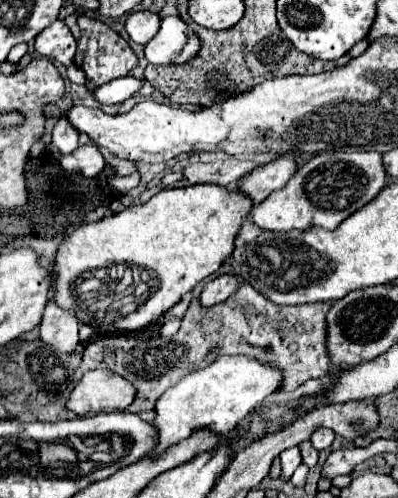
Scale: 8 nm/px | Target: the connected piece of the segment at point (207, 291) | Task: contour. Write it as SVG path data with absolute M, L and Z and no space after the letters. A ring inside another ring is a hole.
M221 275L213 281L209 281L201 295L199 295L199 303L203 307L211 307L211 305L217 305L217 303L223 303L225 299L229 299L237 289L239 289L239 279L235 275Z

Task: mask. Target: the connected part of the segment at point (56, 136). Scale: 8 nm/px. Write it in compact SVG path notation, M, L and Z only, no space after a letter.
M61 117L53 129L53 135L51 135L51 145L61 153L61 155L69 155L71 151L77 149L77 139L79 139L79 133L73 129L73 125L67 123L65 117Z

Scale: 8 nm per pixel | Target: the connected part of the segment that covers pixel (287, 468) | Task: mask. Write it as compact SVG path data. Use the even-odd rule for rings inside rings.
M289 447L289 449L285 449L285 451L279 455L279 459L281 459L281 475L279 475L279 479L289 481L289 477L293 475L293 471L301 465L299 447Z

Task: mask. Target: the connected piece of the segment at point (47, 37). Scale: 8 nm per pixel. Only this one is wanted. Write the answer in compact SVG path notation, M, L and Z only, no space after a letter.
M57 19L53 21L45 31L41 31L41 35L37 35L35 39L35 51L61 61L65 67L73 65L73 55L75 55L75 47L77 41L73 39L69 27Z

